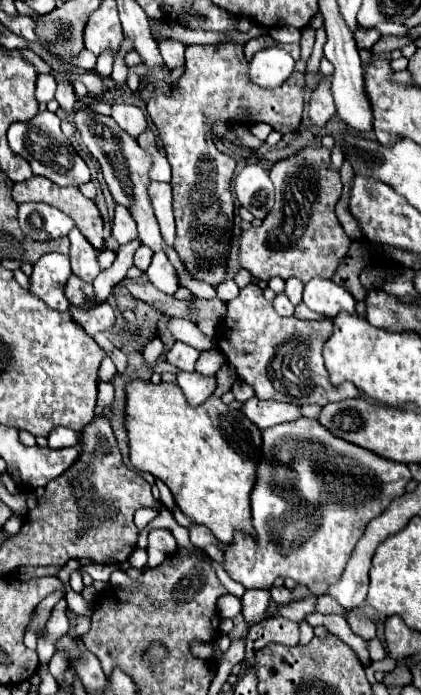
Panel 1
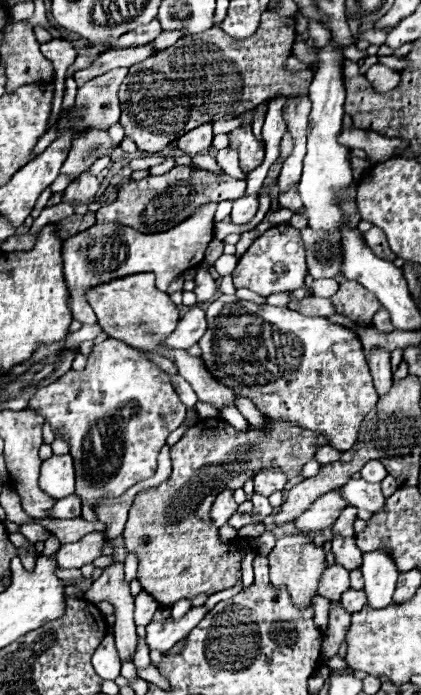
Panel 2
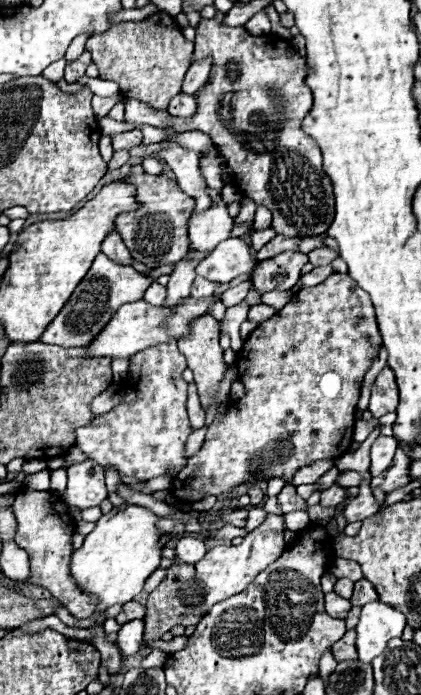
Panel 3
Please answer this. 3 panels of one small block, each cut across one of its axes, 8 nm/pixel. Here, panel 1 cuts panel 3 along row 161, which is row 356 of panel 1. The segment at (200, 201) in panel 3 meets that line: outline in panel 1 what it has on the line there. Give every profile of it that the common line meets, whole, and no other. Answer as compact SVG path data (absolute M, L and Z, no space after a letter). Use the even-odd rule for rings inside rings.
M174 344L166 352L166 360L170 364L174 364L178 370L184 370L184 372L194 372L198 356L200 356L200 352L192 346L188 346L188 344Z

